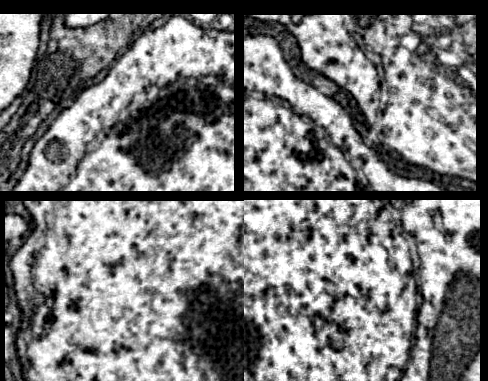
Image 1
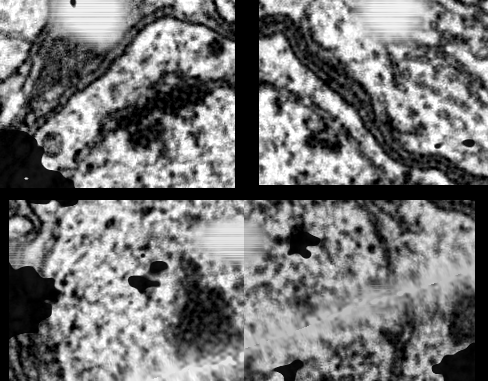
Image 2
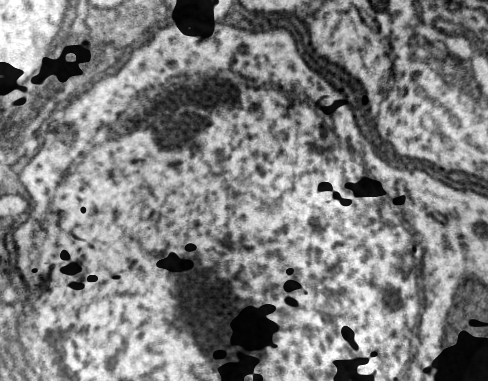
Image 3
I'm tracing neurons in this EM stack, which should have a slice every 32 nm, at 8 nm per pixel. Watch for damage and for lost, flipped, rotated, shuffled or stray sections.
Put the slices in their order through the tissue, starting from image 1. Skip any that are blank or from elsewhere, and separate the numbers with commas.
1, 3, 2

